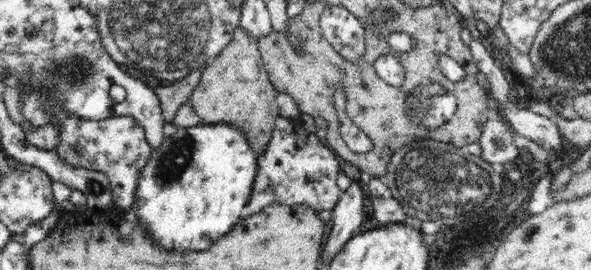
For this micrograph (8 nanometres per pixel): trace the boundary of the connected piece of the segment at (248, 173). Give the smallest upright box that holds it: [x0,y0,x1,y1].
[131,122,258,252]

